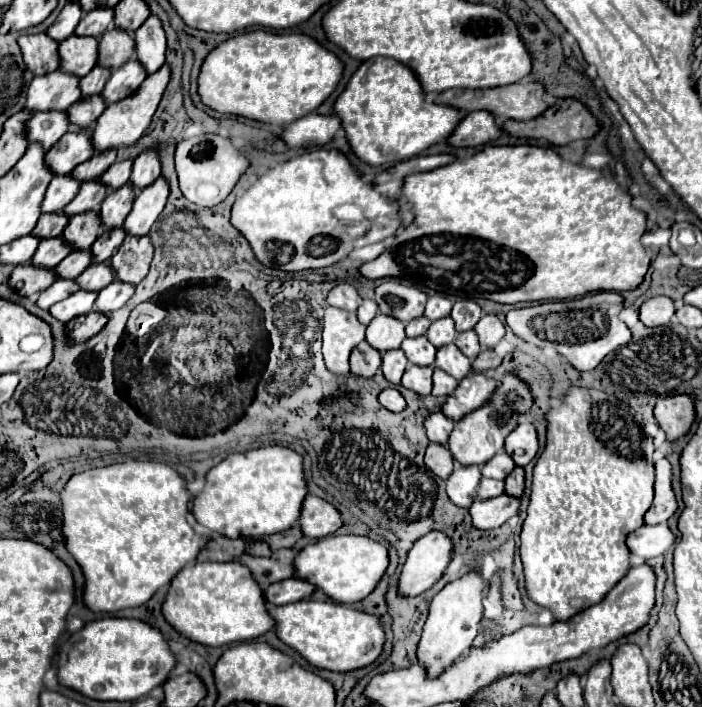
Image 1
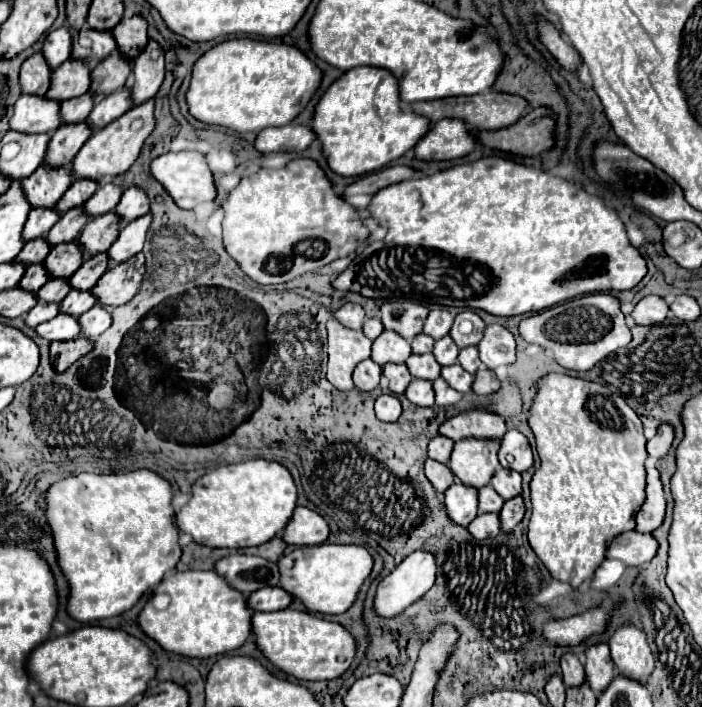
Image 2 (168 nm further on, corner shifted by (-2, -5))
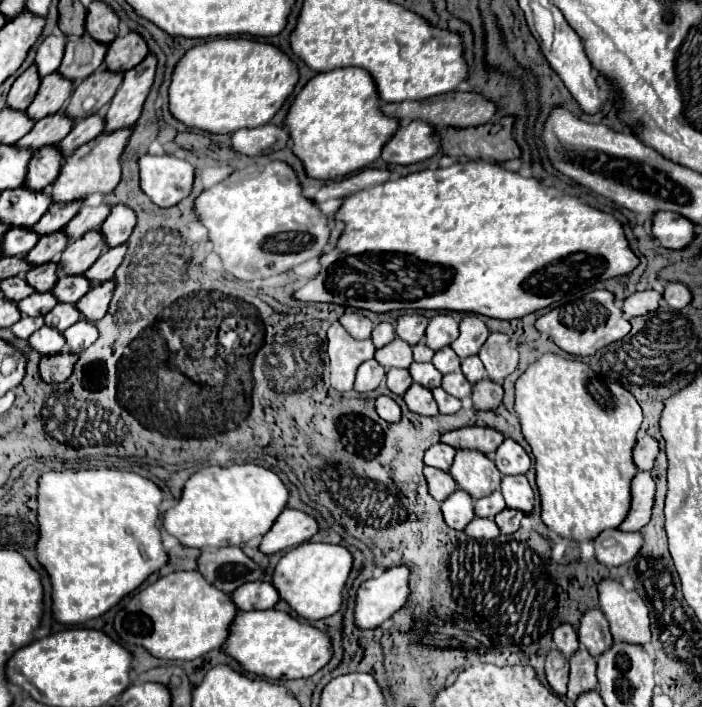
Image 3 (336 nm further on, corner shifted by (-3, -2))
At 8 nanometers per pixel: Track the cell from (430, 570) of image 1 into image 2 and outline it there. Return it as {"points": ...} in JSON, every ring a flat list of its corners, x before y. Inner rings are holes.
{"points":[[413,551,377,587,375,611,381,617,395,617,423,597,435,583,437,559,429,551]]}

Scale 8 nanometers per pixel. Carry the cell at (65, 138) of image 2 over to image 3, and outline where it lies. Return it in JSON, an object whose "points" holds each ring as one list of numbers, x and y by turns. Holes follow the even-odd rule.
{"points":[[56,146,42,148,36,154,32,154,32,160,28,164,28,176,24,180,24,188,32,188,32,192,46,190,58,176,62,166,62,156]]}

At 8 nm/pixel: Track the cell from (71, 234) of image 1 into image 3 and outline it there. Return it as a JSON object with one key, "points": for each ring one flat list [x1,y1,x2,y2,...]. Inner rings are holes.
{"points":[[56,262,42,264,42,266,36,266,36,268,30,268,28,274,26,274,26,280,28,280,28,284,32,284,32,288,36,292,52,292,52,288,58,280,56,270,58,270]]}

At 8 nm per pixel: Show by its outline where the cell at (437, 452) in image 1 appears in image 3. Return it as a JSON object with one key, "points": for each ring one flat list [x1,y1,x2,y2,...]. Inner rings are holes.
{"points":[[426,466,424,468,424,476,426,476,426,482,428,482,430,496,434,500,438,500,438,502,446,500,446,496,456,490,456,482,452,480,452,476,448,472,442,472,442,470]]}

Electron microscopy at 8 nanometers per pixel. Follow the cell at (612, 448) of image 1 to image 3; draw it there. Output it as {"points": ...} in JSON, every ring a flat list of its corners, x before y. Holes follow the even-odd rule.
{"points":[[546,352,516,380,514,410,520,418,522,434,536,458,542,522,562,538,576,534,576,542,592,540,602,530,618,528,630,510,630,480,638,472,632,462,636,432,642,424,642,408,636,398,620,384,604,384,586,362]]}

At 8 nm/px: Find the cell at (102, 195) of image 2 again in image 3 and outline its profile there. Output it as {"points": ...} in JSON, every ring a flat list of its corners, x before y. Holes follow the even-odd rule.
{"points":[[100,204,100,206,82,206,78,210,78,214,70,220,70,224,64,226,64,232,66,232,68,240,78,240,86,232,98,230,100,224,108,218,108,214,110,214,110,208,106,204]]}

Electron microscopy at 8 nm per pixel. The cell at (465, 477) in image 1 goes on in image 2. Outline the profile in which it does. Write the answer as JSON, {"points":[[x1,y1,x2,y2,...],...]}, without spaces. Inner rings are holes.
{"points":[[455,481,447,491,445,491,445,509,449,517,457,523,467,527,475,515,477,515,477,489,467,487,459,481]]}

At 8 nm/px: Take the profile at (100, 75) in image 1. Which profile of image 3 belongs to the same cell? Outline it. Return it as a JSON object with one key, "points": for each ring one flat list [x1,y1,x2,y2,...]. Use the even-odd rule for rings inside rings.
{"points":[[56,112,52,116,38,120,38,124,32,126,32,132,28,132,28,136,22,136,14,146,16,148,32,148,34,152,44,146,54,146,72,130,72,126,74,126,72,118]]}

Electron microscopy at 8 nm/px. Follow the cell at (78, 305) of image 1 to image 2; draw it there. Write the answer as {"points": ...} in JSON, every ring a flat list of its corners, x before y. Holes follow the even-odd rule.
{"points":[[57,315,55,319,35,327,37,333,49,341,69,341,81,335,79,317,77,315]]}

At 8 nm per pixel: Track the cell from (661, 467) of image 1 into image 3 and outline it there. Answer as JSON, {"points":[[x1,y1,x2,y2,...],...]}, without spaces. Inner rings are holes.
{"points":[[638,472,632,478,632,504,628,516,618,526,622,532,638,532,642,526,650,522,652,506,654,506,654,492,656,484,648,472]]}

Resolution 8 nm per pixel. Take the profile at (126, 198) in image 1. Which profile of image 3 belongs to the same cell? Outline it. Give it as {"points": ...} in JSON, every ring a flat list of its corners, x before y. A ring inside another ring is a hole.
{"points":[[92,230,84,238,70,242,58,260,60,274,64,274,64,276,84,274,96,262,96,258,102,254,104,248,106,248,106,244,98,230]]}

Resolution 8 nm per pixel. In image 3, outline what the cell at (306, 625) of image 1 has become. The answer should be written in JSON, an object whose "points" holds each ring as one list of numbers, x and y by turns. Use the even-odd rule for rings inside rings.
{"points":[[274,608,238,612,230,624,230,636,220,646,220,650,232,656,246,672,270,680,308,678,324,668,332,656,330,638,324,632]]}

